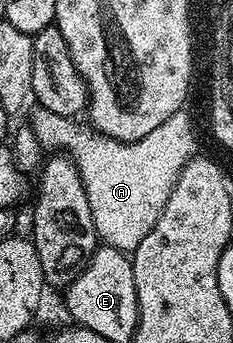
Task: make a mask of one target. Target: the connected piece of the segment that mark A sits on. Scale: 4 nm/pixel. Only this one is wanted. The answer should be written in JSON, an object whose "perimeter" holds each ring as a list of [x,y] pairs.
{"perimeter":[[[39,106],[33,109],[27,113],[33,138],[45,148],[45,153],[67,154],[82,178],[99,243],[125,254],[135,252],[138,242],[154,230],[154,222],[158,222],[182,170],[197,155],[196,132],[187,111],[175,112],[158,130],[150,130],[146,138],[127,144],[104,136],[91,126],[83,128],[71,116],[53,114]]]}

